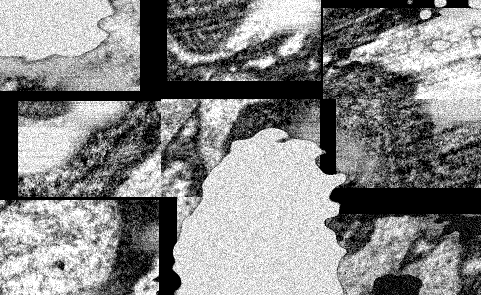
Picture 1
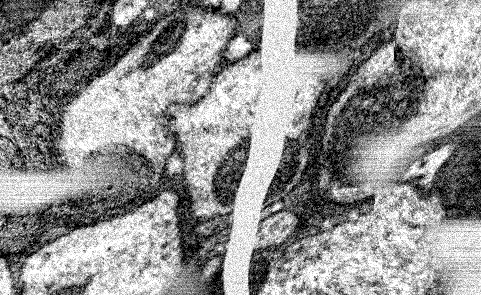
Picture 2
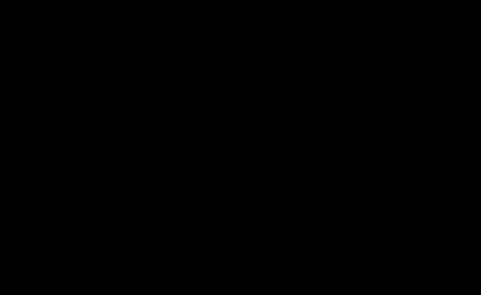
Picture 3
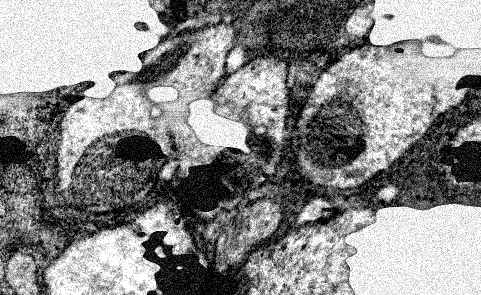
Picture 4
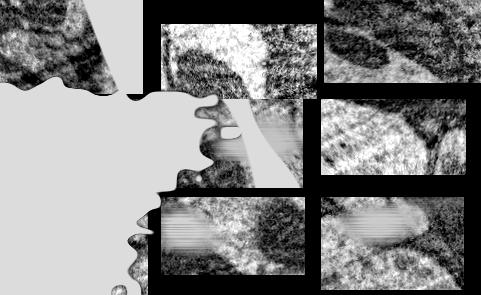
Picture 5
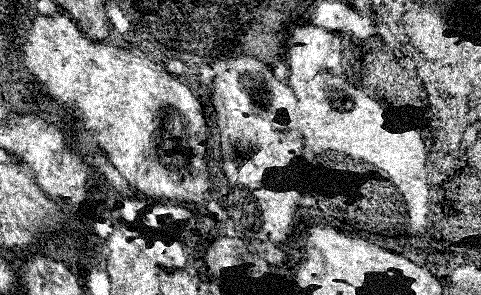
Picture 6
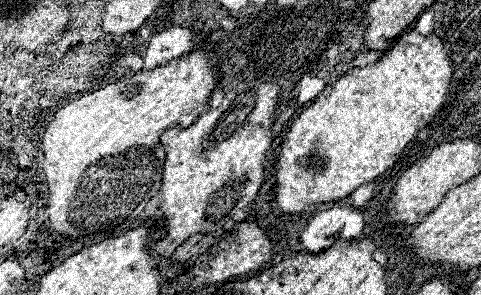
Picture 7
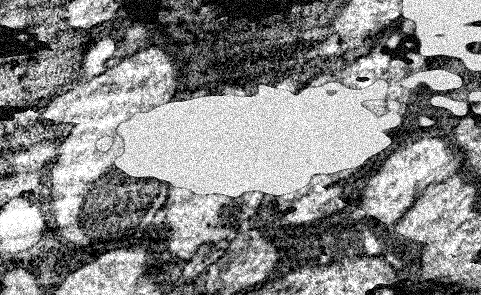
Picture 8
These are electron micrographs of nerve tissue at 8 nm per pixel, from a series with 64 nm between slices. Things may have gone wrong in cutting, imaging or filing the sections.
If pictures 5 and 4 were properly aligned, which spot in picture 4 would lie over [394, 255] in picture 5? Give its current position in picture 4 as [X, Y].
[379, 58]

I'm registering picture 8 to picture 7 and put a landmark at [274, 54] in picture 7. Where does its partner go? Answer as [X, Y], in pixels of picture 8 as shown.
[245, 50]

